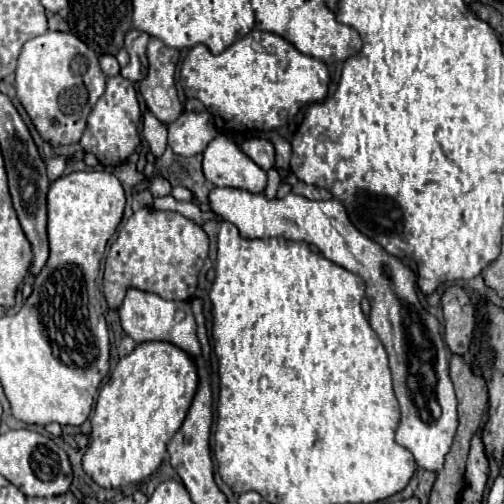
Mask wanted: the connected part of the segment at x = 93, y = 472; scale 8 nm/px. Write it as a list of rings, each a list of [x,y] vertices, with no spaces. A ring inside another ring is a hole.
[[[168,341],[138,343],[130,355],[118,361],[108,383],[102,387],[98,395],[96,411],[92,417],[90,449],[86,451],[82,461],[84,471],[104,489],[136,483],[140,479],[150,477],[162,463],[162,457],[166,453],[166,443],[184,423],[192,399],[198,391],[198,385],[200,385],[200,377],[198,377],[196,361],[186,351],[182,351],[180,347]]]

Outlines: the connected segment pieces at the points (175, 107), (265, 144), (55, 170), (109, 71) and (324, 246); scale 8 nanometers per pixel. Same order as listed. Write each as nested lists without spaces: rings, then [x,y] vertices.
[[[150,37],[146,57],[148,57],[148,73],[140,81],[140,95],[146,103],[146,109],[154,113],[158,121],[170,125],[184,111],[182,103],[178,101],[174,83],[174,71],[180,51],[164,45],[156,37]]]
[[[252,137],[252,139],[246,139],[240,147],[242,147],[242,151],[244,151],[256,165],[260,165],[262,169],[268,171],[268,169],[274,165],[276,151],[274,151],[274,145],[272,145],[268,139]]]
[[[64,155],[52,157],[46,165],[48,165],[48,179],[54,181],[54,179],[58,179],[64,173],[64,169],[66,169],[66,157]]]
[[[102,55],[102,57],[100,57],[100,67],[102,67],[102,71],[104,71],[108,77],[120,73],[120,65],[118,65],[118,61],[116,61],[114,55]]]
[[[216,187],[208,197],[210,209],[222,219],[236,223],[242,235],[252,239],[284,235],[292,241],[312,243],[326,259],[358,273],[366,281],[366,299],[372,305],[368,319],[388,351],[394,393],[402,411],[396,443],[414,455],[418,467],[438,473],[458,425],[456,395],[448,377],[448,349],[440,335],[440,323],[418,301],[414,273],[400,259],[388,255],[376,241],[362,235],[338,199],[310,201],[294,193],[288,193],[284,199],[266,199],[264,193],[254,195],[232,187]]]

